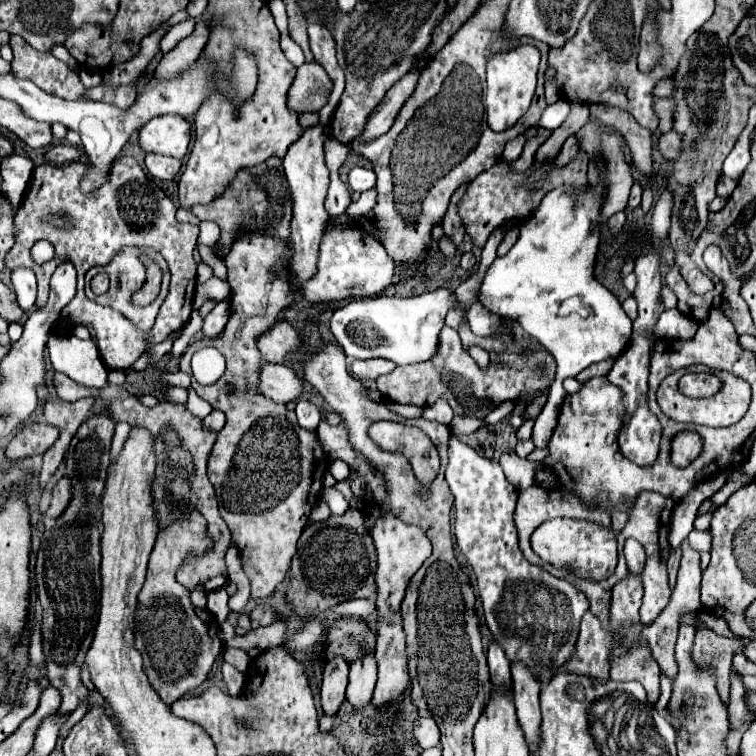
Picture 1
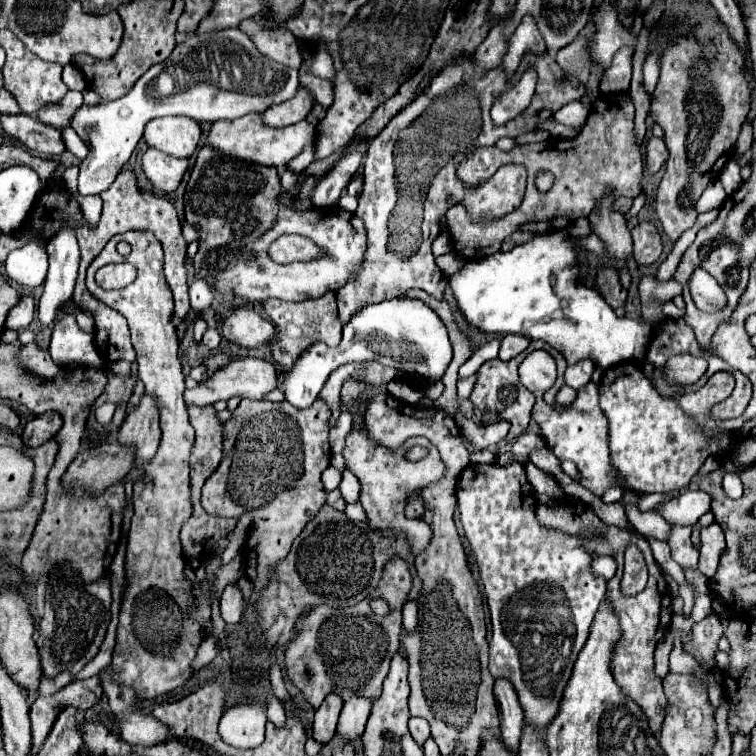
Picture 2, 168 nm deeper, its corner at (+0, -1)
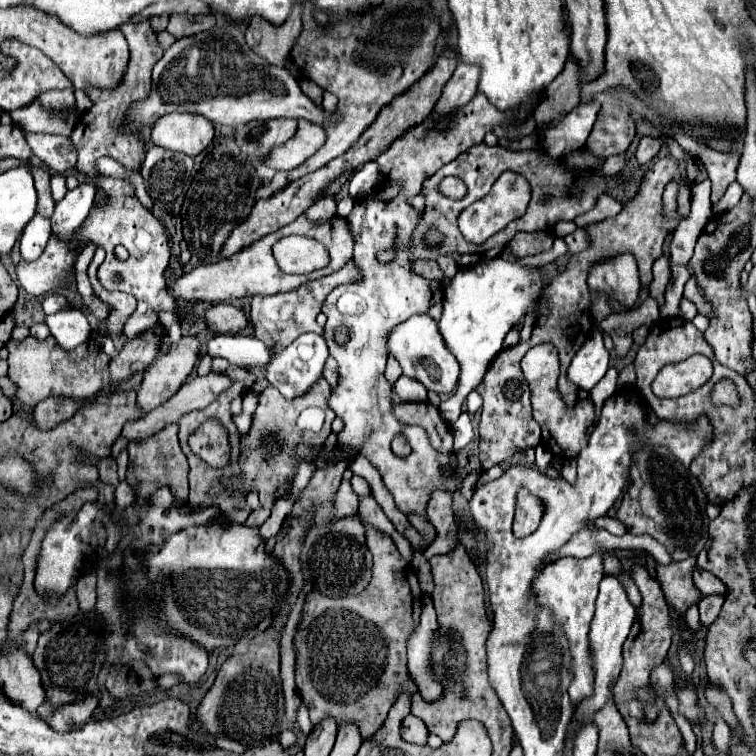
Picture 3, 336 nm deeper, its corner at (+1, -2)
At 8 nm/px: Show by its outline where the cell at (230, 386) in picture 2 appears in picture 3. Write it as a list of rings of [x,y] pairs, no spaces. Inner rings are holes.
[[[208,373],[208,375],[204,375],[204,377],[194,377],[194,379],[186,381],[186,383],[180,387],[180,391],[178,391],[176,395],[172,395],[166,403],[158,405],[158,407],[152,409],[150,413],[146,413],[146,417],[140,417],[140,419],[136,419],[136,421],[128,421],[126,427],[122,429],[122,435],[124,435],[128,441],[132,441],[132,439],[148,439],[150,435],[154,435],[156,431],[164,429],[166,425],[176,423],[182,415],[186,415],[186,413],[190,413],[190,411],[194,411],[194,409],[202,409],[202,407],[210,405],[226,387],[230,387],[230,383],[232,383],[232,381],[230,381],[226,375],[220,375],[220,373]]]

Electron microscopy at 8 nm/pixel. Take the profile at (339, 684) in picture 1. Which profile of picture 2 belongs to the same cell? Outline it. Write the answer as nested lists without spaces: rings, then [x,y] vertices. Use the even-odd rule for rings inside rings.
[[[327,694],[321,708],[315,712],[315,720],[313,720],[313,738],[317,742],[325,744],[333,738],[341,706],[343,706],[343,700],[339,698],[339,694]]]

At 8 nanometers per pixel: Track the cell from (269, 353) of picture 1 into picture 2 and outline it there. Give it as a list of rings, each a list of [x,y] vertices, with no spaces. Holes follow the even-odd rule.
[[[237,308],[221,322],[221,334],[239,346],[259,348],[271,344],[275,338],[275,326],[261,318],[253,308]]]

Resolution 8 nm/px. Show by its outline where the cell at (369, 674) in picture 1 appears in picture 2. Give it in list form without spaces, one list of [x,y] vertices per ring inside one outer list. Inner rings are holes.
[[[363,696],[349,698],[341,710],[337,734],[347,742],[359,738],[365,730],[369,714],[371,714],[371,700],[369,698],[363,698]]]

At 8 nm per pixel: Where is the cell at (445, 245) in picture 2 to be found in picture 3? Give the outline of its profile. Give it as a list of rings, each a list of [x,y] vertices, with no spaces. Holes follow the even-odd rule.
[[[439,256],[437,260],[440,268],[445,272],[445,277],[452,278],[457,273],[459,267],[456,263],[456,269],[455,269],[455,261],[452,258],[445,257],[445,256]]]

